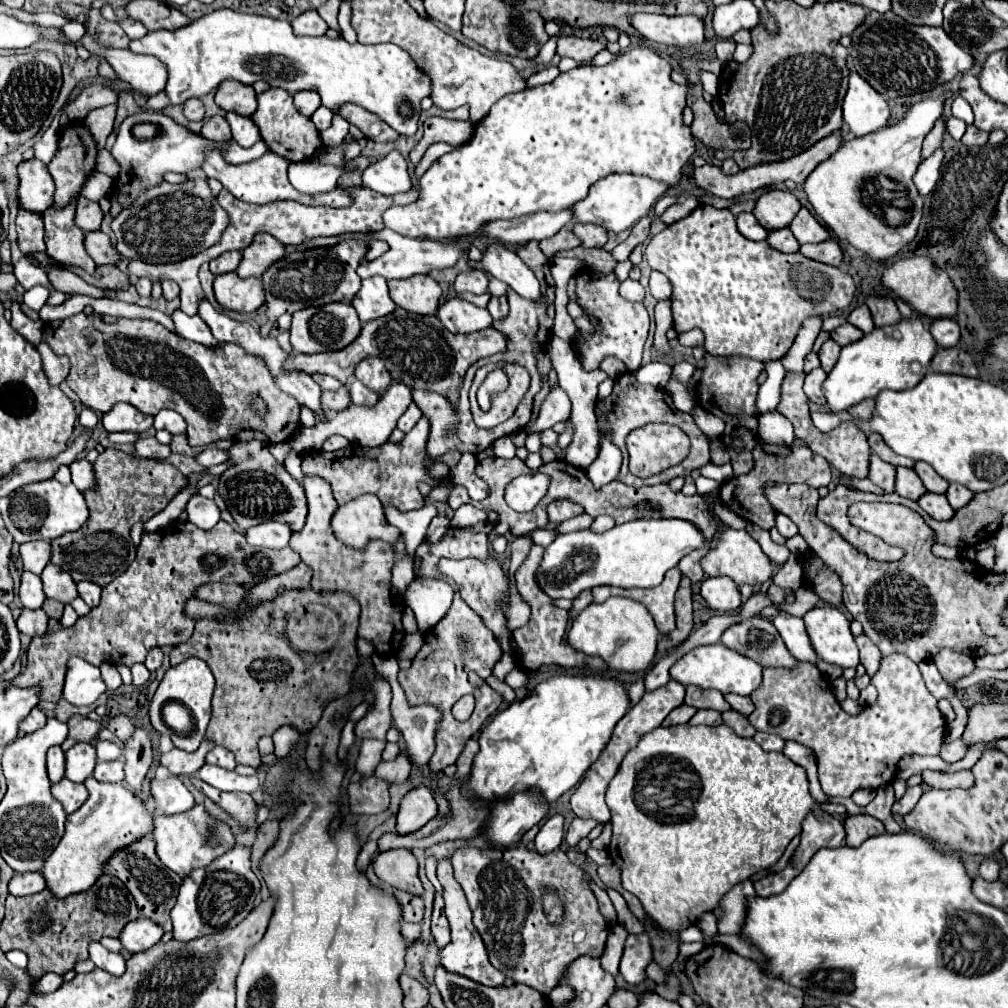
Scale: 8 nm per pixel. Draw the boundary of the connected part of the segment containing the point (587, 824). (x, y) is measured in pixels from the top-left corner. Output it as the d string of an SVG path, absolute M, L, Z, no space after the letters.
M576 817L572 823L570 823L570 827L568 827L568 831L566 831L566 843L570 845L570 847L576 847L576 843L580 841L580 839L584 839L594 827L598 827L600 823L598 821L594 821L594 819L580 819L580 817Z

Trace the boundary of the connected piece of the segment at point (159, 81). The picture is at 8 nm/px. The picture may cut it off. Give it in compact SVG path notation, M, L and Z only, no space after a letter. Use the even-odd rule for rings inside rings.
M88 33L80 39L80 43L90 53L104 57L112 65L116 75L126 83L130 83L134 91L150 97L164 89L168 79L168 69L160 59L152 55L136 55L130 49L104 47L102 43L98 43L98 39L94 39Z

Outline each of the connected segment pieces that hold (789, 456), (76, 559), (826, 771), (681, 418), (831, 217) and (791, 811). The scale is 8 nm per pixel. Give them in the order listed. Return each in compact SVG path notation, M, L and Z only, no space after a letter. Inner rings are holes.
M758 445L754 449L754 469L746 475L740 475L736 479L730 479L722 485L720 497L722 501L732 509L740 511L740 517L746 521L756 523L762 529L772 529L776 525L776 511L770 505L770 501L764 497L764 487L772 483L806 483L814 489L826 487L832 481L832 467L828 461L816 453L812 453L808 447L802 445Z
M108 447L102 455L98 455L98 459L92 463L92 469L94 469L96 487L84 491L84 499L90 509L90 517L78 531L66 533L64 537L58 537L56 541L52 541L52 563L60 565L68 573L72 573L72 569L74 569L76 583L92 581L92 583L104 587L112 579L122 575L136 557L136 545L130 539L130 527L138 521L146 523L156 513L160 513L172 501L172 497L188 485L188 479L174 465L170 465L166 461L136 461L130 455L126 455L124 451L114 449L114 447Z
M882 657L882 665L870 682L878 689L876 703L866 705L858 715L848 715L840 709L830 689L828 677L822 675L814 663L798 663L792 669L766 667L762 685L750 695L756 709L748 717L748 721L758 731L776 733L784 741L796 741L810 747L818 757L818 775L828 797L850 797L858 789L878 789L880 785L892 783L902 757L938 755L946 733L946 721L936 707L936 697L926 689L918 665L914 661L908 661L908 657Z
M626 371L622 377L616 379L614 383L614 391L612 391L612 401L608 401L604 407L602 403L596 405L596 417L600 419L600 429L606 429L614 441L614 445L622 451L622 467L620 467L620 475L618 479L626 485L634 485L634 487L642 487L642 485L656 485L656 483L668 483L670 479L682 475L690 475L694 469L700 469L702 465L706 465L710 461L710 449L708 449L708 439L706 435L696 427L694 419L688 415L688 413L680 413L676 409L672 409L672 403L670 403L670 397L664 393L664 389L658 389L658 387L652 387L652 385L640 385L636 381L636 375L632 371ZM606 419L606 421L604 421ZM648 423L669 423L670 425L678 425L692 441L692 447L690 447L690 453L684 461L680 461L678 465L666 469L664 473L660 475L666 475L664 479L660 479L660 475L652 475L648 479L640 479L640 477L634 477L628 469L629 454L624 445L624 439L628 437L630 431L638 429L638 427L644 427Z
M950 93L918 101L896 125L884 127L868 137L856 137L856 139L844 141L830 159L822 161L814 169L814 173L808 175L808 179L802 185L806 191L806 197L814 213L836 233L838 239L848 241L850 245L864 251L872 259L884 261L894 257L906 243L910 243L916 237L916 229L922 219L924 199L920 197L912 177L922 163L922 157L920 157L922 141L930 133L934 123L942 117L946 99L950 99Z
M686 723L686 725L674 725L674 727L656 727L654 731L646 733L634 749L628 751L628 755L624 757L618 773L608 783L606 805L608 805L610 813L612 813L612 827L614 827L612 841L608 845L608 855L622 869L622 887L642 901L646 913L662 929L672 931L672 933L680 933L688 925L694 925L704 911L714 911L718 907L720 899L734 885L738 885L738 883L750 879L754 873L774 865L782 857L788 843L800 833L802 821L808 815L810 807L814 805L814 799L812 799L812 795L808 791L808 779L806 779L804 769L800 765L796 765L794 761L790 761L788 757L784 757L782 753L762 751L762 747L756 741L738 737L734 733L734 729L730 729L728 725L692 727L692 725Z

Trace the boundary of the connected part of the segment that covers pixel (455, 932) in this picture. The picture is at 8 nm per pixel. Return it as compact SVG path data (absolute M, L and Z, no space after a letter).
M442 859L438 863L438 879L440 879L442 889L444 889L442 895L444 895L444 901L446 901L446 907L448 907L448 921L450 921L450 929L452 929L450 943L446 947L442 947L442 951L440 951L440 967L444 967L448 973L462 975L466 979L472 979L472 981L480 983L480 985L500 985L492 977L492 971L490 971L492 965L488 961L482 937L480 937L480 933L476 933L476 927L472 923L472 911L468 907L466 895L464 895L460 883L454 879L450 859Z

